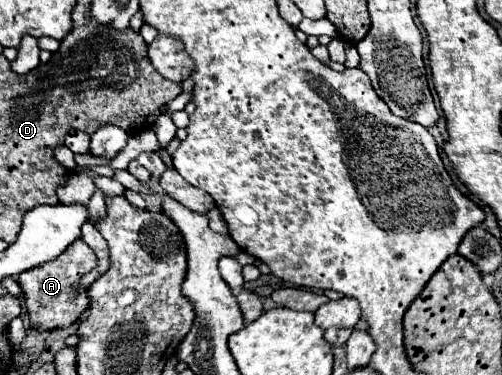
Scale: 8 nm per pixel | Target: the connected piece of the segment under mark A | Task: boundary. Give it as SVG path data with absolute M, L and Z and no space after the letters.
M77 239L55 261L43 263L39 267L21 273L19 285L25 293L25 307L29 313L31 327L37 331L53 331L53 329L65 329L75 321L79 321L89 307L87 289L79 289L81 277L89 273L93 267L97 267L97 257L93 249L85 241Z

